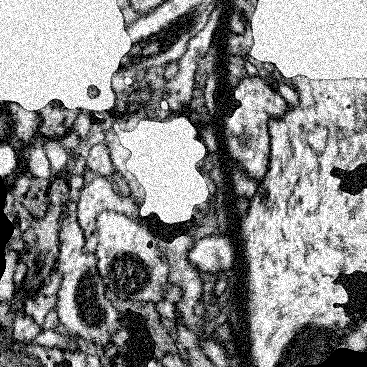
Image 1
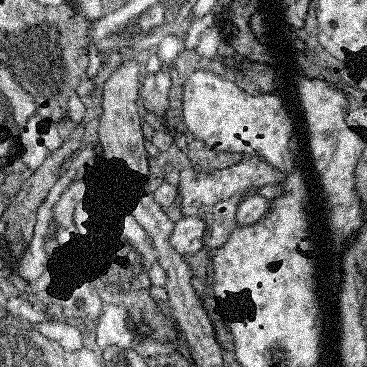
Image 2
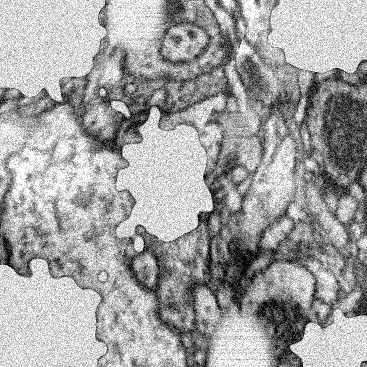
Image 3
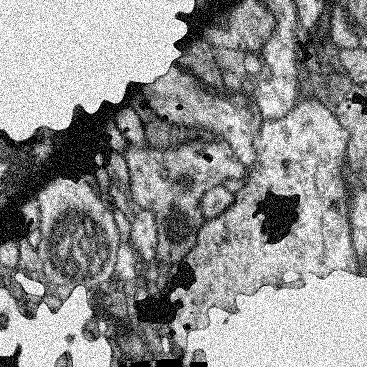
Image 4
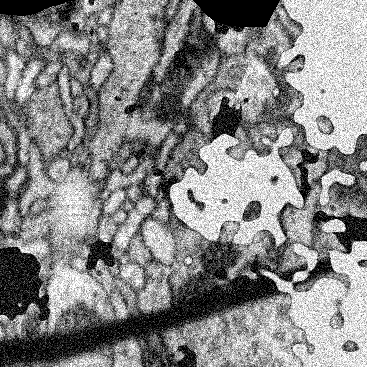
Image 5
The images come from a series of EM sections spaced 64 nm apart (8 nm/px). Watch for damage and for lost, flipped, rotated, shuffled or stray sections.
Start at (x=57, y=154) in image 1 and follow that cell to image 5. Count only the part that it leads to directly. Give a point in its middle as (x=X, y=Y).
(x=14, y=184)

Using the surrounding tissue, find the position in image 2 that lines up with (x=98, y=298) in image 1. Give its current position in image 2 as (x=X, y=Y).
(x=87, y=289)

